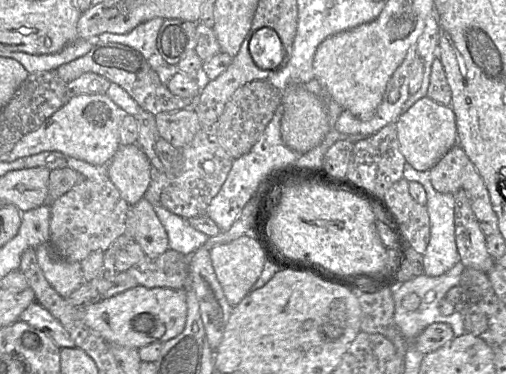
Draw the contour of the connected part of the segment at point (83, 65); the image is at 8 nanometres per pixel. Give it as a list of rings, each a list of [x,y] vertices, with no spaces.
[[[94,40],[94,47],[84,56],[56,69],[58,76],[67,84],[85,73],[98,74],[111,83],[124,89],[145,111],[157,115],[162,112],[174,112],[192,108],[195,100],[181,98],[172,94],[165,86],[148,60],[136,49],[117,43],[99,43]]]

